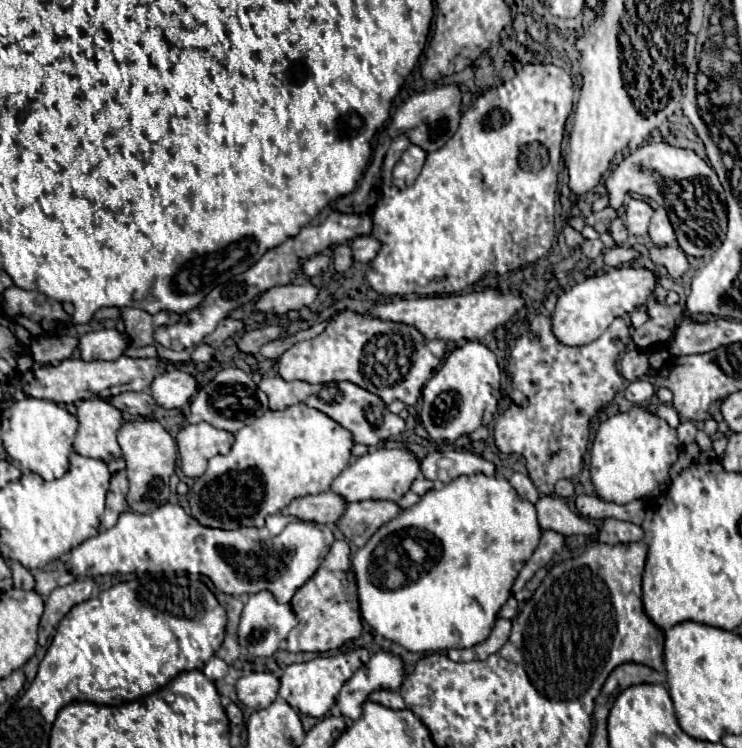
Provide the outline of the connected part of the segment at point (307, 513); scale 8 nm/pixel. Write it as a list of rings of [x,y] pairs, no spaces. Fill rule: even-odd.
[[[328,490],[316,496],[298,498],[286,510],[290,516],[298,520],[308,520],[318,524],[338,524],[338,520],[346,512],[346,500],[336,492]]]

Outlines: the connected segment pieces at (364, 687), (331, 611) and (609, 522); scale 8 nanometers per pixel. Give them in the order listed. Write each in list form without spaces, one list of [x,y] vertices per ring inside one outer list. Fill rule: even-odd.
[[[378,650],[342,686],[336,700],[340,712],[350,720],[358,720],[362,716],[362,704],[366,698],[378,690],[400,690],[404,674],[404,662],[398,654],[392,650]]]
[[[334,540],[326,560],[318,572],[294,594],[290,602],[298,616],[298,626],[290,630],[286,640],[288,652],[328,652],[340,648],[346,640],[354,640],[362,634],[360,604],[356,592],[356,576],[350,564],[350,546],[346,540]]]
[[[606,518],[604,526],[598,534],[598,542],[616,546],[616,544],[640,542],[642,536],[644,536],[644,532],[642,532],[640,526],[630,524],[630,522],[622,522],[622,520],[616,520],[616,518]]]

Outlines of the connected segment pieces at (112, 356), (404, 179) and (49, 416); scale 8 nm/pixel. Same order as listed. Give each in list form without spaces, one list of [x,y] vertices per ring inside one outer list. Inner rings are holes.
[[[98,330],[88,332],[80,338],[78,352],[82,360],[118,360],[124,350],[130,346],[130,338],[124,332],[112,330]]]
[[[410,146],[402,154],[400,162],[394,168],[394,184],[396,186],[414,184],[414,180],[418,178],[418,172],[422,170],[424,162],[426,162],[426,152],[422,152],[422,148],[418,148],[418,146]]]
[[[22,398],[16,400],[2,414],[2,440],[6,452],[24,468],[40,474],[44,480],[62,478],[68,472],[76,430],[78,430],[78,418],[50,400]]]

